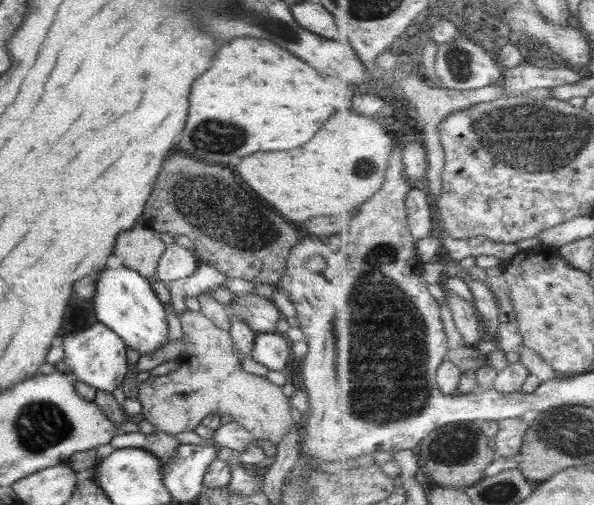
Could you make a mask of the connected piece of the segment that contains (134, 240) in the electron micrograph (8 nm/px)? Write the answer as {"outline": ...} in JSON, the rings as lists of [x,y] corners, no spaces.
{"outline":[[[135,226],[118,233],[112,255],[121,259],[123,266],[150,278],[156,272],[158,259],[166,245],[150,229]]]}

